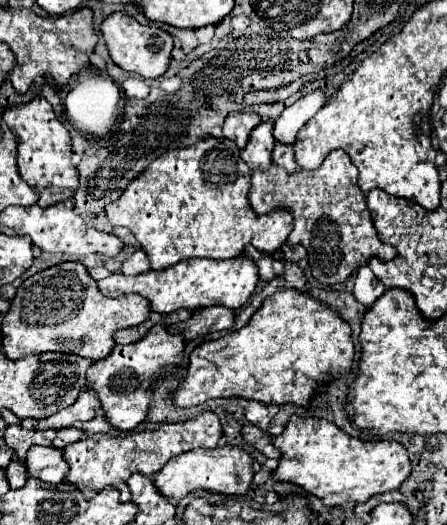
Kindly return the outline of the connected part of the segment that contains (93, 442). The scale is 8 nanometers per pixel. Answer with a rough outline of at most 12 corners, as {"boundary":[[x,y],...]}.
{"boundary":[[213,411],[125,437],[93,435],[63,447],[67,483],[85,499],[103,487],[131,499],[133,473],[217,447]]}

